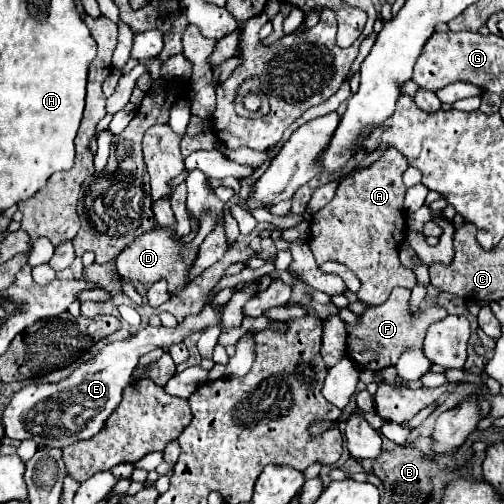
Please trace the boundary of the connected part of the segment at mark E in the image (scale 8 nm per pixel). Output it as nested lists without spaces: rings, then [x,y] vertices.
[[[226,304],[220,308],[204,306],[200,314],[186,316],[182,324],[176,328],[166,326],[144,326],[134,336],[130,336],[124,342],[112,342],[102,352],[98,352],[90,362],[82,364],[74,370],[72,376],[58,384],[40,382],[24,386],[20,392],[14,394],[14,398],[8,402],[2,424],[6,430],[6,436],[14,440],[26,440],[32,438],[40,446],[54,446],[64,448],[72,442],[80,442],[86,438],[92,438],[98,434],[106,422],[106,418],[112,414],[112,410],[122,400],[122,390],[130,384],[132,370],[138,364],[138,358],[154,348],[170,348],[172,344],[182,342],[186,336],[194,332],[204,332],[208,326],[220,326],[222,312]]]

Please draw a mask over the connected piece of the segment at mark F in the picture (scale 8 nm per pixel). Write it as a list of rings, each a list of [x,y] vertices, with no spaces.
[[[394,288],[390,298],[382,306],[368,308],[362,314],[362,322],[358,328],[346,326],[346,353],[362,370],[380,372],[388,366],[394,366],[398,362],[398,358],[402,356],[402,350],[423,347],[424,338],[426,338],[424,334],[426,334],[430,322],[438,322],[438,320],[446,318],[446,310],[440,306],[430,306],[430,308],[422,310],[416,318],[410,318],[406,312],[408,300],[410,300],[410,290]]]

